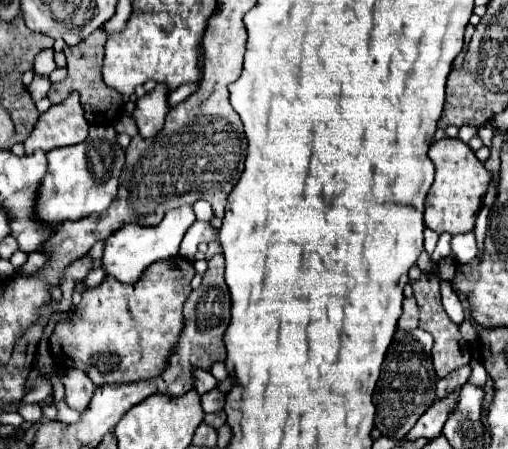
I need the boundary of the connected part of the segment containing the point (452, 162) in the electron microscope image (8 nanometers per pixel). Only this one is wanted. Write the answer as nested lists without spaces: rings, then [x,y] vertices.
[[[444,137],[436,143],[432,143],[428,157],[432,159],[436,167],[436,179],[428,191],[426,197],[426,211],[424,211],[424,221],[426,227],[430,227],[436,233],[466,233],[474,227],[476,215],[482,207],[482,199],[486,195],[488,183],[490,183],[490,173],[488,169],[478,161],[474,151],[462,143],[460,139],[450,139]]]

